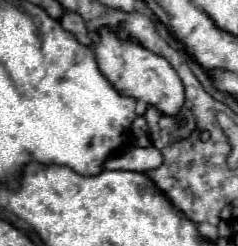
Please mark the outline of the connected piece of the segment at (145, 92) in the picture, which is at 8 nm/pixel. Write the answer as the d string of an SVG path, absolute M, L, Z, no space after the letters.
M100 30L100 44L96 46L96 60L102 70L102 74L112 82L112 86L124 94L132 96L136 100L142 100L146 106L158 108L164 116L180 116L182 108L182 98L184 98L184 86L174 68L164 60L162 56L152 54L150 50L138 46L136 42L130 40L120 40L114 32L110 30Z

